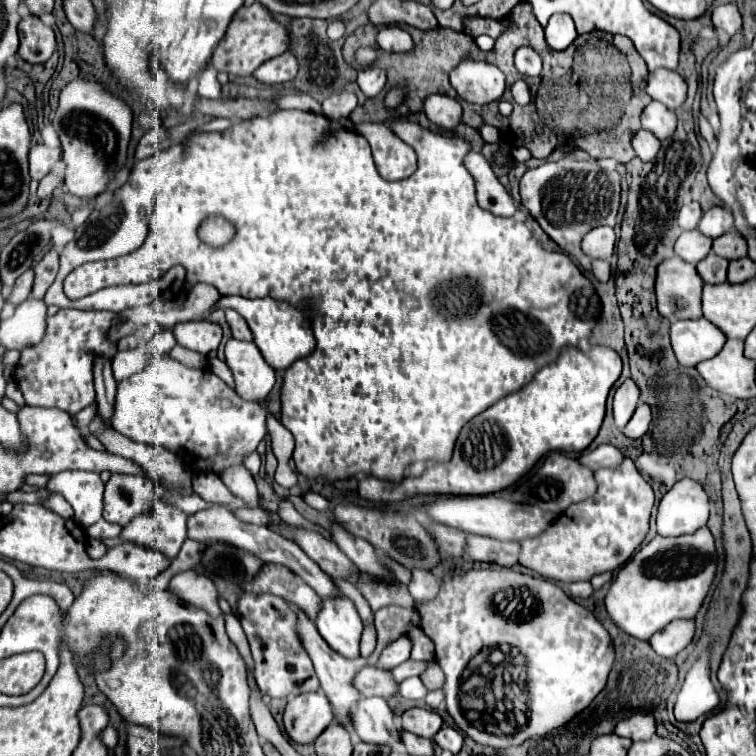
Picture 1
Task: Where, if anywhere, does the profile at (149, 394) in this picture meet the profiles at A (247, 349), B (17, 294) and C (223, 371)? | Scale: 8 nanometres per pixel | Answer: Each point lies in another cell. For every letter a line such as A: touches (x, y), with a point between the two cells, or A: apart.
A: touches (243, 398)
B: apart
C: touches (220, 377)

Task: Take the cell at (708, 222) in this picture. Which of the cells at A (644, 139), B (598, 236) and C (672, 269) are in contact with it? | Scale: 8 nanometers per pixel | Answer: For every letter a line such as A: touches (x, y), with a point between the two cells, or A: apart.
A: apart
B: apart
C: apart

